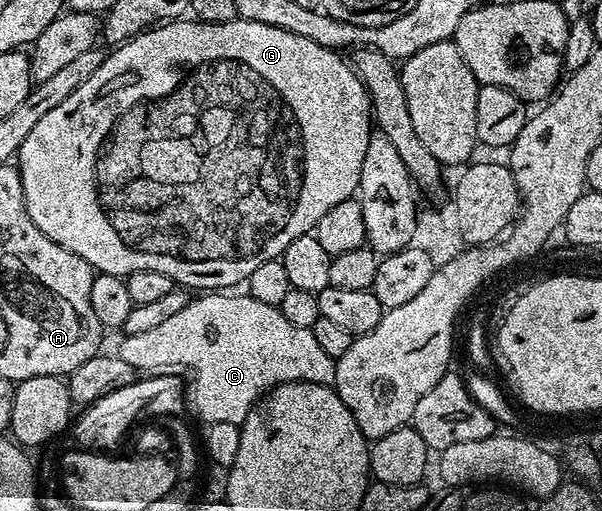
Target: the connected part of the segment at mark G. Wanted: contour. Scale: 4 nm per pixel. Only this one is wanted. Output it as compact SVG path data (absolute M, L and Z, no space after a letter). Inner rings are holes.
M188 17L161 23L113 51L113 55L105 54L98 73L90 81L78 85L62 105L54 105L30 129L30 137L22 141L18 152L18 170L30 219L50 241L58 241L70 253L78 253L97 272L127 277L138 269L155 269L184 289L201 287L199 290L204 293L232 289L235 283L247 281L258 265L280 259L286 245L309 234L338 201L357 194L370 134L370 92L341 52L318 45L310 37L298 37L298 33L286 33L286 29L239 17L225 23L202 23Z

